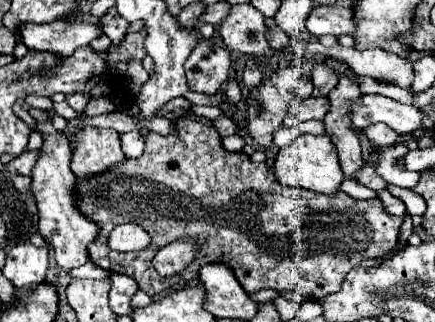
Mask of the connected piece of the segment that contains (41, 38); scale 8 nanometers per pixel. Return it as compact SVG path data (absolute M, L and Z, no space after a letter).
M20 23L20 41L30 51L50 51L58 57L74 53L78 47L86 47L92 39L102 35L102 29L92 23Z

